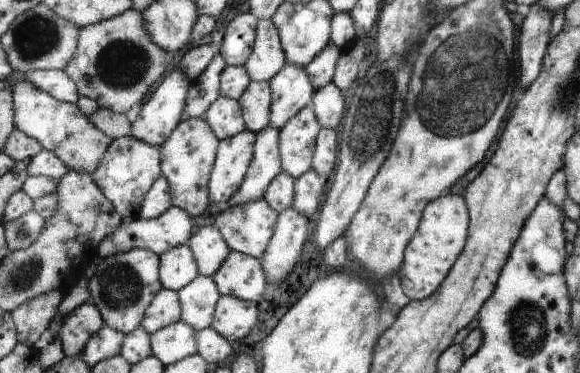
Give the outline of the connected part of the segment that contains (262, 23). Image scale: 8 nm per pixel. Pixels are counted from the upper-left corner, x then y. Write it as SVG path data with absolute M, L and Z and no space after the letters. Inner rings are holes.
M271 19L258 20L255 44L244 66L252 81L269 82L287 65L279 30Z

